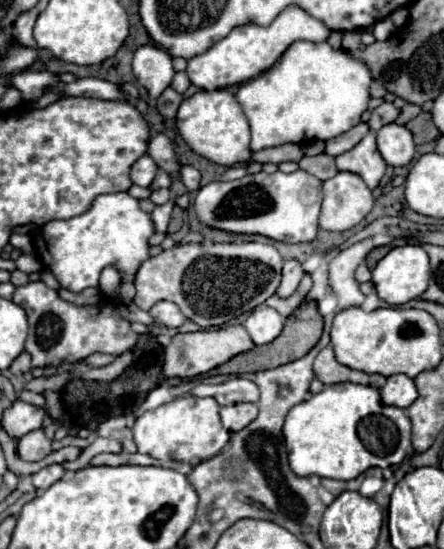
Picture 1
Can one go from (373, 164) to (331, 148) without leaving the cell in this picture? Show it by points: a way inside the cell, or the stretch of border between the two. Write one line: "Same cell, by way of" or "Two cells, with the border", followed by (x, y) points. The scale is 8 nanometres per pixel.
Two cells, with the border (335, 157), (354, 148), (368, 133), (369, 129)

